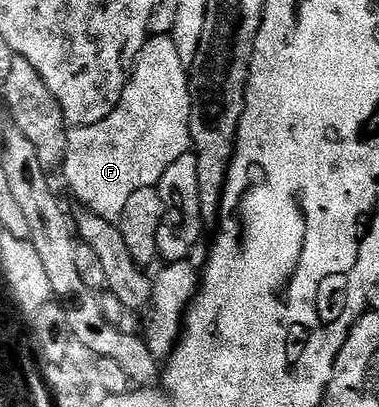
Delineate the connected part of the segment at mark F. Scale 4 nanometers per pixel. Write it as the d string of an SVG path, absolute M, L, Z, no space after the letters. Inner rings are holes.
M151 34L135 61L125 92L105 120L88 126L77 126L67 131L67 151L61 175L77 201L90 213L118 220L125 212L129 196L141 188L158 187L169 164L181 160L191 150L191 80L188 63L181 60L177 44L170 34Z

